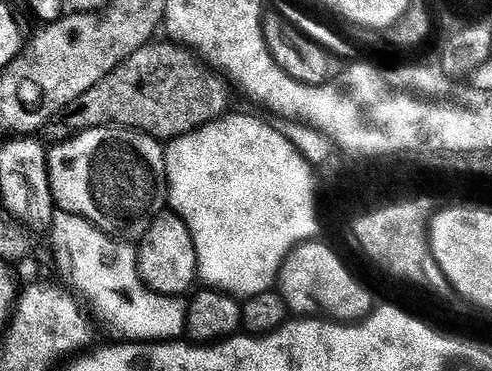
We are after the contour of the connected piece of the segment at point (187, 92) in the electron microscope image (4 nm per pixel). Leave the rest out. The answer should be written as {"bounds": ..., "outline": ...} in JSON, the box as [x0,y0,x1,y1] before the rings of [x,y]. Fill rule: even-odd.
{"bounds":[51,40,230,140],"outline":[[[157,40],[139,48],[109,75],[64,107],[59,116],[54,117],[51,122],[54,139],[64,140],[72,138],[74,134],[81,134],[84,130],[115,126],[126,130],[138,130],[158,140],[172,140],[198,130],[209,122],[224,118],[229,110],[227,108],[230,87],[200,61],[193,51],[186,50],[184,46],[172,40],[164,41]]]}

